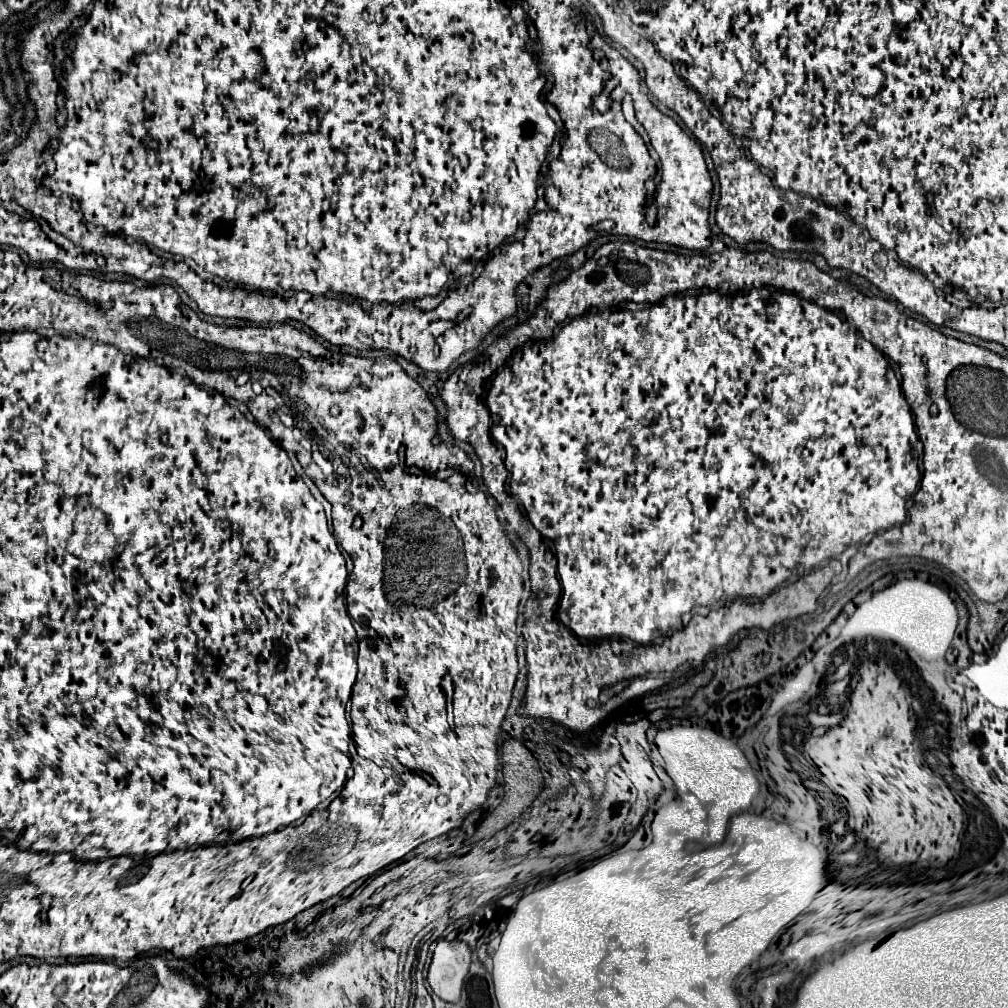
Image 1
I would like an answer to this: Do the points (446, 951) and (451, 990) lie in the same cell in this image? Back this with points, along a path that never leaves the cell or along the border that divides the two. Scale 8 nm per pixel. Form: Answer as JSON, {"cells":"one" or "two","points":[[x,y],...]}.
{"cells":"one","points":[[449,971]]}

